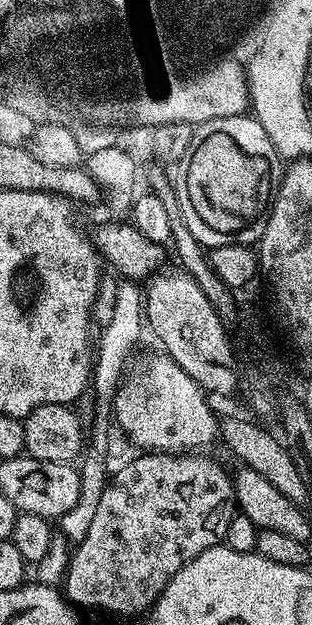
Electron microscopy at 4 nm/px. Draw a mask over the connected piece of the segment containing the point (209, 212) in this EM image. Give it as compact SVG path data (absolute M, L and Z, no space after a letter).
M253 115L216 118L207 124L197 125L193 129L186 152L176 164L178 177L172 180L174 193L178 195L180 210L184 214L184 222L188 230L192 230L192 238L196 238L207 250L229 244L257 245L270 217L272 193L276 188L274 163L279 163L279 160L272 138L264 134L264 126L260 126Z

